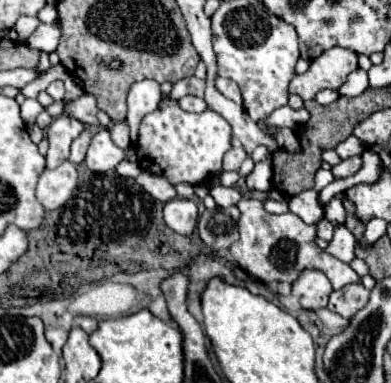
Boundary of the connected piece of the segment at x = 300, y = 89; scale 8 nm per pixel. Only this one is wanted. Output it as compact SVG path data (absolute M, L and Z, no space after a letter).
M332 47L310 63L304 75L296 75L290 81L290 93L300 95L304 101L314 99L322 89L340 89L346 75L358 69L356 53L344 47Z

